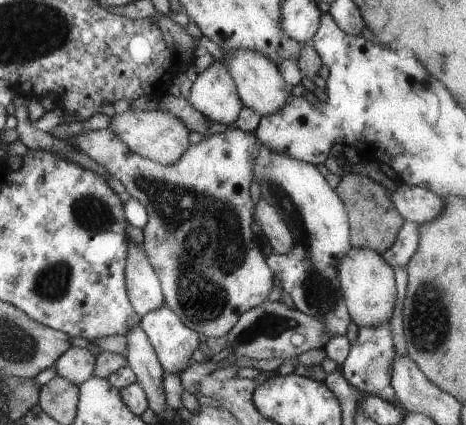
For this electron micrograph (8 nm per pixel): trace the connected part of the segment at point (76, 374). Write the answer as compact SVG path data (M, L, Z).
M69 347L69 350L54 364L57 376L79 386L94 374L96 356L88 349Z

